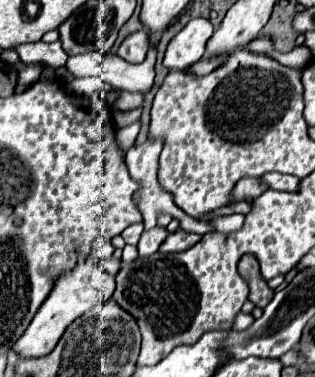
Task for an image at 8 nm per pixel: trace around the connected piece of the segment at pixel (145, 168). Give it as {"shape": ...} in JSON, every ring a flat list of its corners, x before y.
{"shape":[[145,141,143,145,133,145,129,151,127,151,127,157,125,157,125,163,127,163,127,169,131,173,131,177,137,181,139,189,135,191,135,205,139,205,139,211,143,215,143,223,145,223,145,229,151,229,157,225,157,219,159,215,171,215,175,219,179,219,181,223,181,229,185,231,193,231,193,233,199,233,199,235,205,235,211,231,211,227,205,223,205,221,199,221,199,219,193,219,189,217,187,213,183,213,183,209,179,211,179,207,175,205,171,193,167,193,163,189,163,185,159,185,159,177,157,177,157,169,159,169,159,153,161,153,161,141]]}

